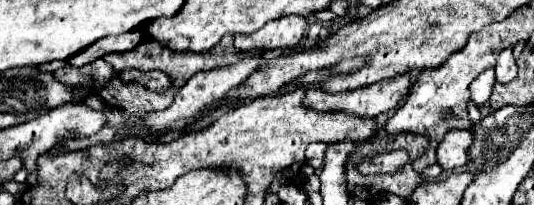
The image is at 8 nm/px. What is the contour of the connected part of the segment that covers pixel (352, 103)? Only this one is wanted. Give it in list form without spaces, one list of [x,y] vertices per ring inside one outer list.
[[[403,74],[403,78],[395,78],[391,82],[379,82],[375,86],[365,86],[339,94],[323,94],[323,90],[307,90],[303,106],[321,112],[335,110],[351,116],[375,118],[379,114],[397,108],[399,100],[409,90],[409,84],[411,84],[409,74]]]

